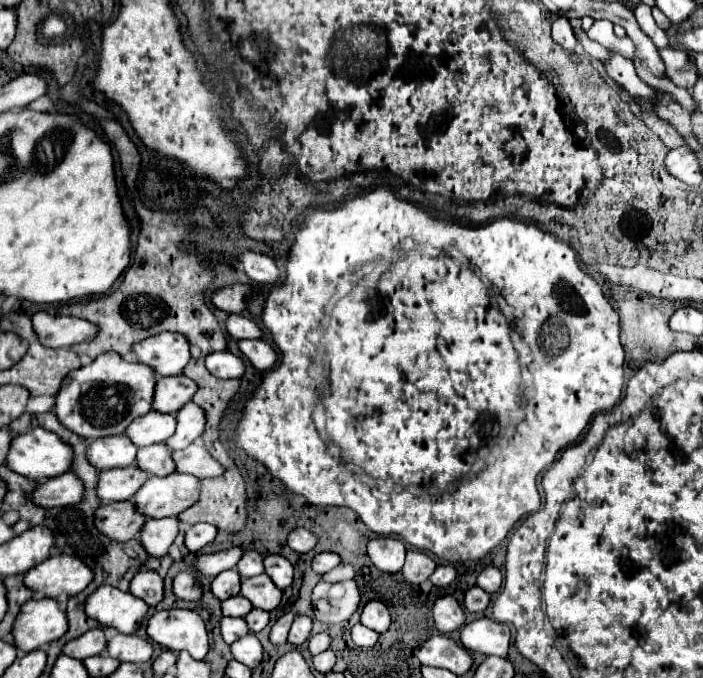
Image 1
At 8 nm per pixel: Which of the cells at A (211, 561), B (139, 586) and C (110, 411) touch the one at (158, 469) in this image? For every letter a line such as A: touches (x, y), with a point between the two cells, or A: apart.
A: apart
B: apart
C: apart

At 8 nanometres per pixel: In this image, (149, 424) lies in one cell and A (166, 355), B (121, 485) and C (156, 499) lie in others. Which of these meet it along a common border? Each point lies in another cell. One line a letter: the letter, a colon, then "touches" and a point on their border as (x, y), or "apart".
A: apart
B: apart
C: apart

